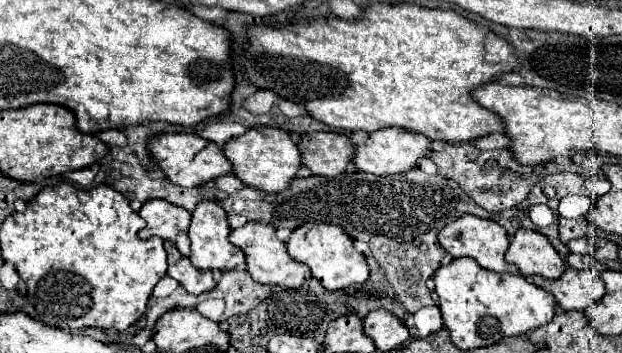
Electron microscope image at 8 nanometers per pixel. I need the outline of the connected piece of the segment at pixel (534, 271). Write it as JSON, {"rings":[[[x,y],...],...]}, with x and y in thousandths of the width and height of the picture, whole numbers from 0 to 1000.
{"rings":[[[834,649],[828,660],[812,734],[818,745],[828,745],[834,756],[834,773],[844,785],[873,779],[879,790],[899,790],[912,756],[883,677],[873,660],[854,649]]]}

